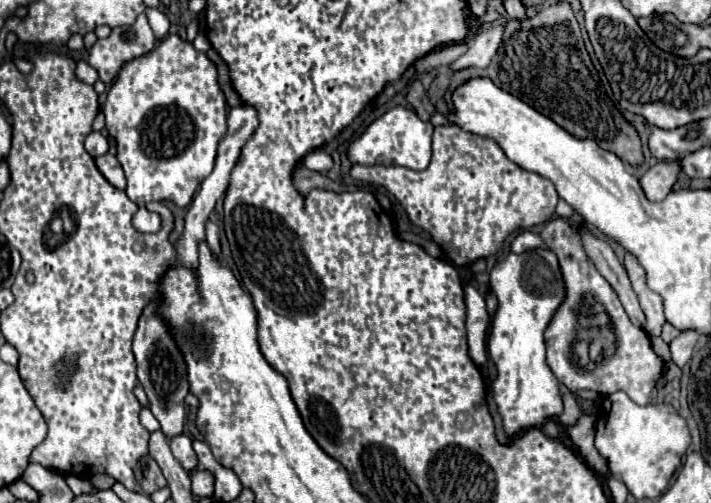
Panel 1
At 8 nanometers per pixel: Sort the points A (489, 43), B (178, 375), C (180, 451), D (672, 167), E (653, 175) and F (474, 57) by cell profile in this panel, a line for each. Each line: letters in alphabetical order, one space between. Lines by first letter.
A F
B
C
D E

